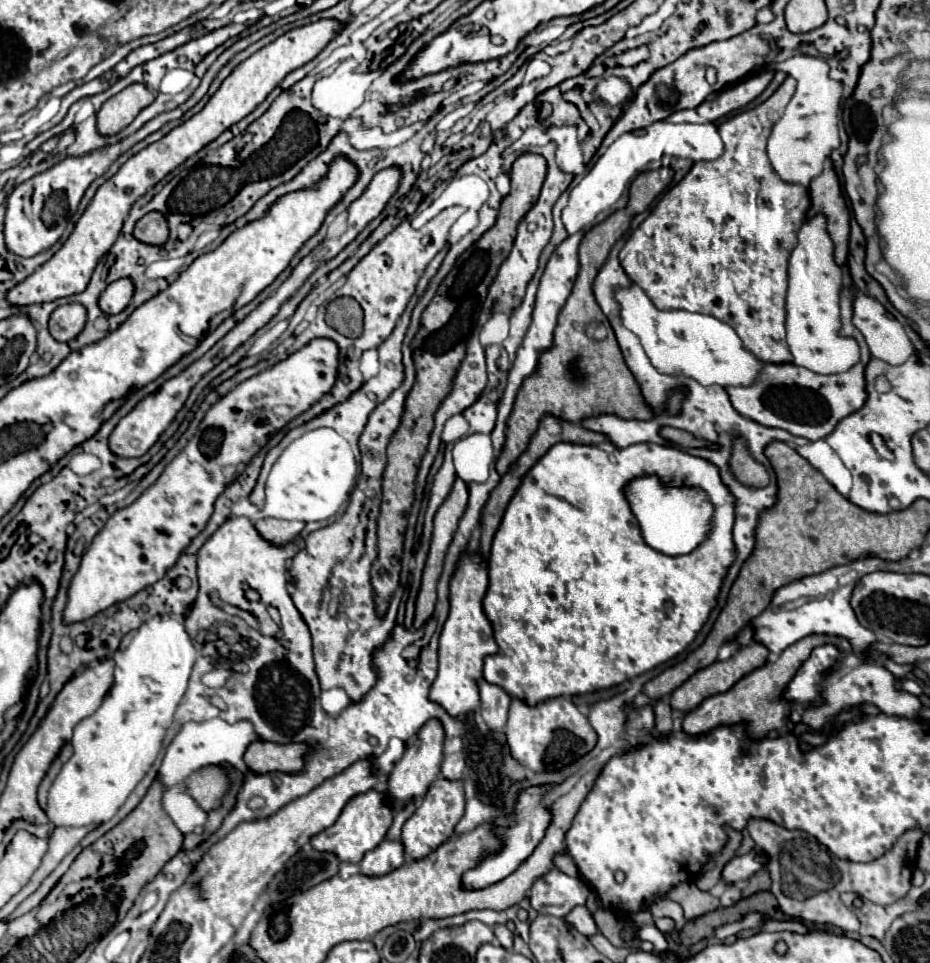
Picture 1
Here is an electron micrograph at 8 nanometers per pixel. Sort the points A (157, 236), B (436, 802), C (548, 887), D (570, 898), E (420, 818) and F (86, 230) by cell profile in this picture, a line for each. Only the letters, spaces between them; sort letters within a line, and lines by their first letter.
A
B E
C D
F

